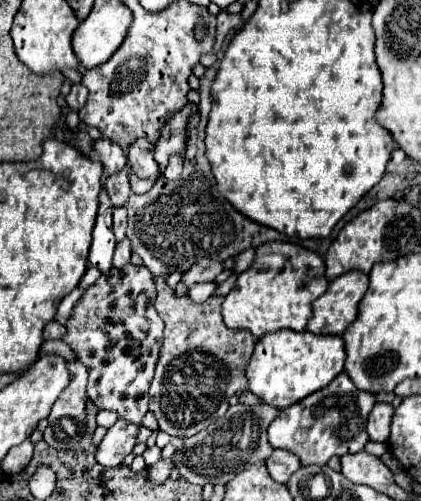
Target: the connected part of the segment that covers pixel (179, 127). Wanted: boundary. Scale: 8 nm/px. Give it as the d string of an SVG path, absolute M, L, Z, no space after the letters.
M190 103L186 109L182 109L178 115L170 117L166 123L166 129L162 129L162 137L156 143L156 161L164 169L168 165L168 159L172 155L180 155L184 159L186 145L188 145L188 119L198 113L198 105Z

